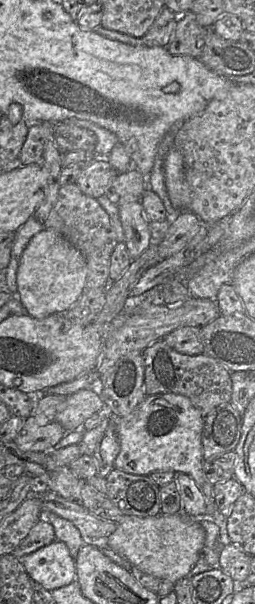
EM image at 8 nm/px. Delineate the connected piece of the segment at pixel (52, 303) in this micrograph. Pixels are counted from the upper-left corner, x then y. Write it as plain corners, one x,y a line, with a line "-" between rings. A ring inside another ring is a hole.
44,228
25,247
17,274
17,296
28,315
43,319
52,314
64,314
82,296
87,278
87,263
83,254
60,233

